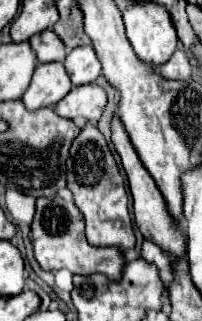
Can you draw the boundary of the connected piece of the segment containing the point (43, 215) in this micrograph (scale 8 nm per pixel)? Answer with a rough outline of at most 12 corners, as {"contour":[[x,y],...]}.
{"contour":[[38,198],[34,258],[42,270],[122,276],[118,248],[88,246],[74,202]]}

